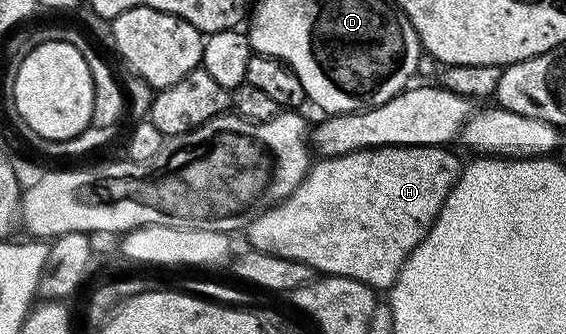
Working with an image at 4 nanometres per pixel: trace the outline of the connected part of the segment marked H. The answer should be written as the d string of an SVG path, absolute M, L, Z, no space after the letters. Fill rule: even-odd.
M441 145L367 147L364 151L330 155L318 160L310 166L295 193L248 223L248 246L275 257L303 261L303 265L312 267L322 276L342 275L374 289L392 288L407 257L423 241L423 237L427 237L437 214L452 193L463 170L462 160L457 160L449 149Z

